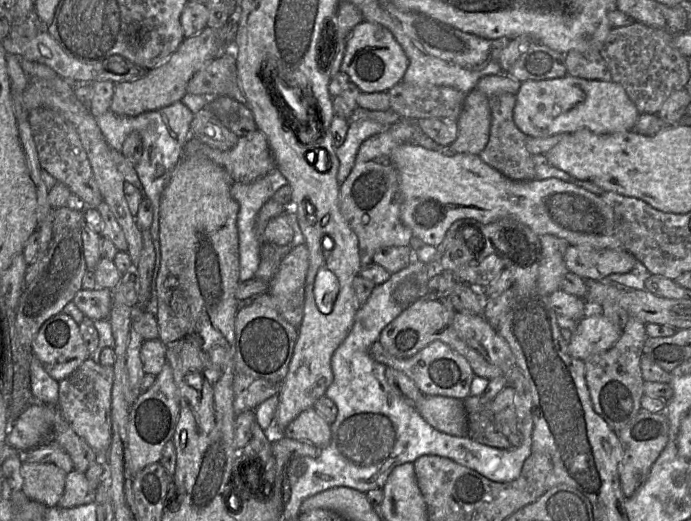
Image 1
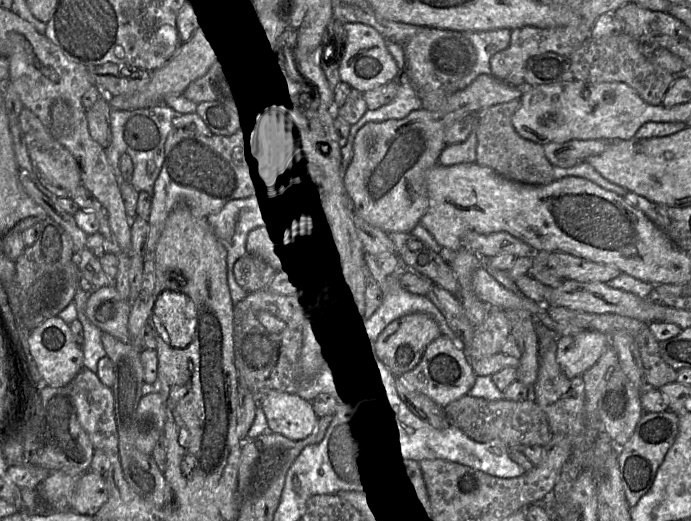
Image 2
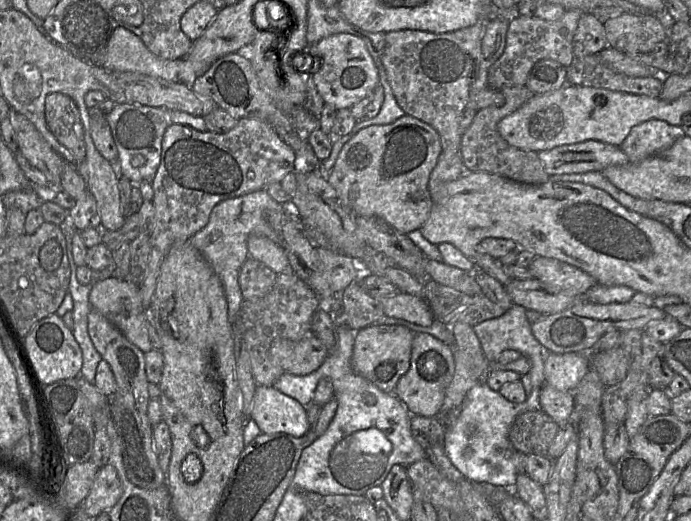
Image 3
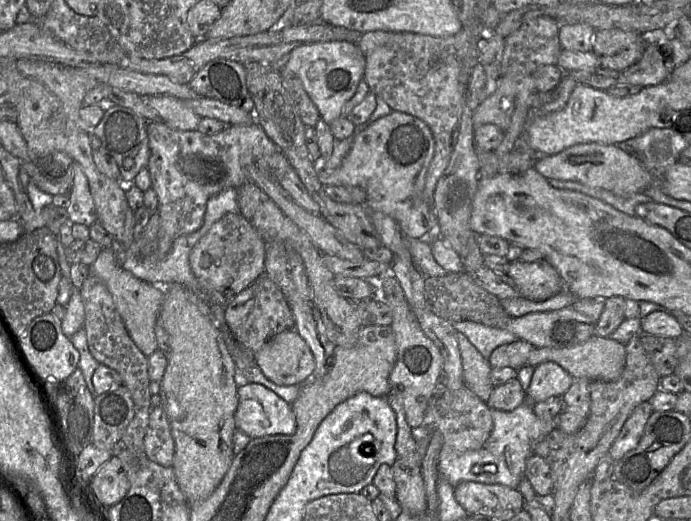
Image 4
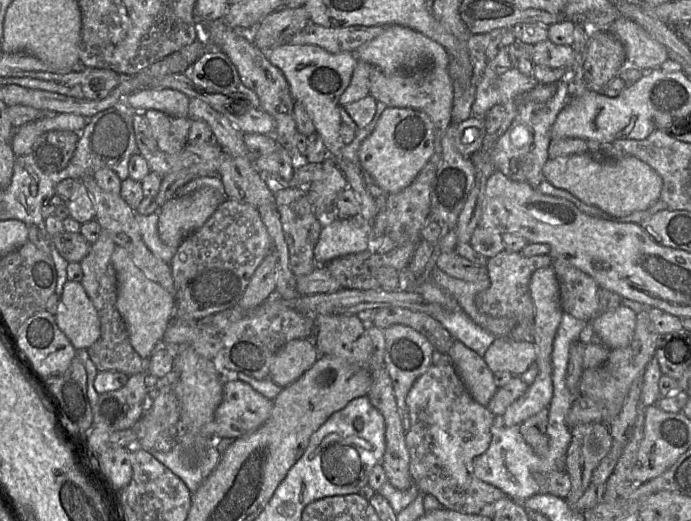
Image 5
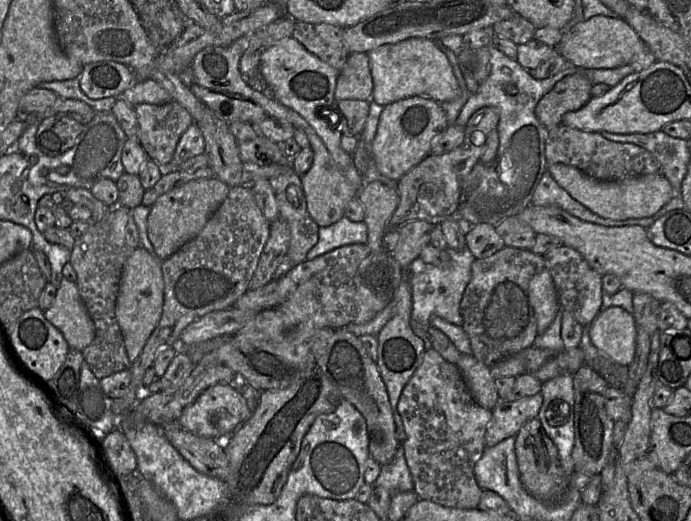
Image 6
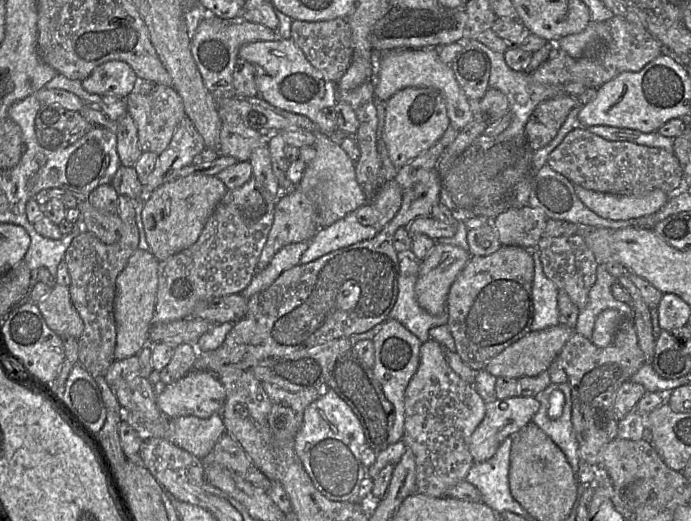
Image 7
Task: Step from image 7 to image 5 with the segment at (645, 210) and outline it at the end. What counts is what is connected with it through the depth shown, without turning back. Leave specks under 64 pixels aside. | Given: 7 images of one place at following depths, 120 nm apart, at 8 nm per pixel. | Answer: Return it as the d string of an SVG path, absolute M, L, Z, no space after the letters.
M589 154L549 158L543 175L556 188L564 189L584 203L600 208L614 217L622 217L649 208L660 199L663 180L648 164L635 156L603 161Z

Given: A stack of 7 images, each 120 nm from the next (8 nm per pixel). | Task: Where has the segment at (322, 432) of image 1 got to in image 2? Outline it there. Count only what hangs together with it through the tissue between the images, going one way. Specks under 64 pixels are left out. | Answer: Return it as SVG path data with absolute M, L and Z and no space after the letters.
M293 390L271 392L259 399L268 423L268 431L279 433L292 440L302 440L315 431L318 417L312 402L299 397Z

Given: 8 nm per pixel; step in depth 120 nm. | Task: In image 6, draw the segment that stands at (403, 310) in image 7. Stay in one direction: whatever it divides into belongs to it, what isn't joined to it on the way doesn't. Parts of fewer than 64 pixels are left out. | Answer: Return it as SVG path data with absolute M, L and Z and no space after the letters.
M468 247L460 251L447 248L447 251L450 254L450 262L445 266L425 263L417 258L407 268L403 268L403 277L408 277L412 291L410 327L414 334L423 340L426 349L431 348L427 327L432 317L440 317L457 326L462 326L463 322L460 303L471 280L471 267L476 258Z

